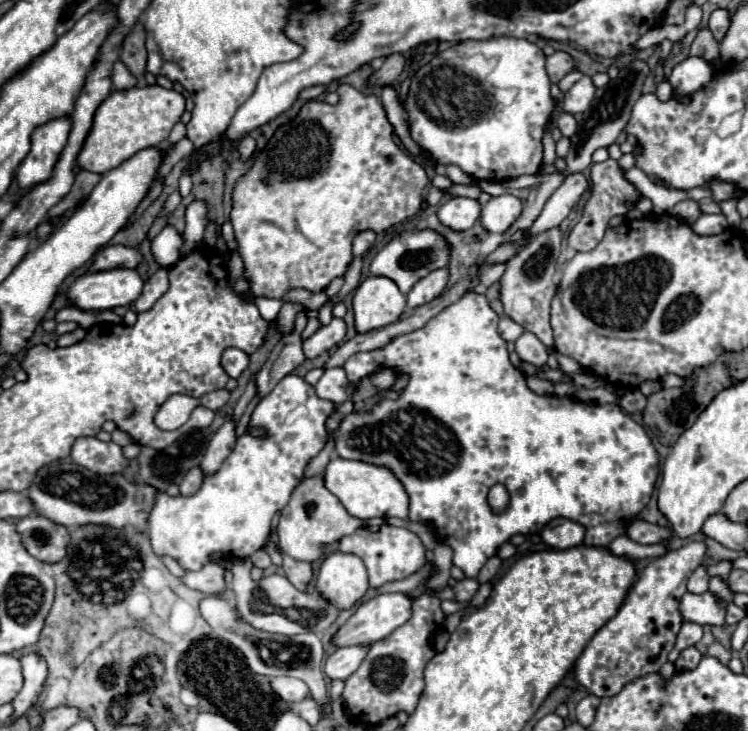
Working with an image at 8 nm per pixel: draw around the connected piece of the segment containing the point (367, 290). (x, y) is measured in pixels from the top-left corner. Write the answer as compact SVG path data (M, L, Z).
M366 277L358 289L354 291L354 327L356 333L368 333L372 329L380 329L386 327L390 323L394 323L406 309L406 295L400 293L400 289L396 287L396 283L392 279L386 277Z

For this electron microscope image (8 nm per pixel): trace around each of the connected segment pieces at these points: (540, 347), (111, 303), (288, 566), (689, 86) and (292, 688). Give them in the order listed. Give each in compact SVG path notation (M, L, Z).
M524 331L522 337L516 341L516 353L524 363L532 363L536 367L544 365L548 359L546 345L534 333L528 331Z
M110 269L78 277L68 297L84 311L116 309L134 303L142 293L144 281L136 269Z
M282 555L284 557L284 571L286 571L286 577L292 585L296 585L296 589L300 591L306 591L310 579L312 579L312 567L310 563L304 563L304 561L296 561L288 555Z
M690 55L672 69L668 79L678 97L688 97L688 93L694 93L696 89L708 85L708 81L712 79L712 65L702 57Z
M272 677L270 687L284 701L298 703L308 695L308 685L304 685L304 681L296 677Z

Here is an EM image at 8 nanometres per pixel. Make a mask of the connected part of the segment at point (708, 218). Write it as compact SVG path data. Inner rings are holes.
M702 215L698 221L694 221L692 225L692 231L696 235L718 235L722 231L726 231L730 225L726 221L724 215Z

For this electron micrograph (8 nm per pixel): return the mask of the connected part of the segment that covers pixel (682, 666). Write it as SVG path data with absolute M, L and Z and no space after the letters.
M688 647L688 649L684 649L684 653L680 653L680 657L676 659L674 667L676 667L676 671L686 671L686 669L696 669L696 665L700 663L700 659L702 659L700 651L698 651L696 647Z

